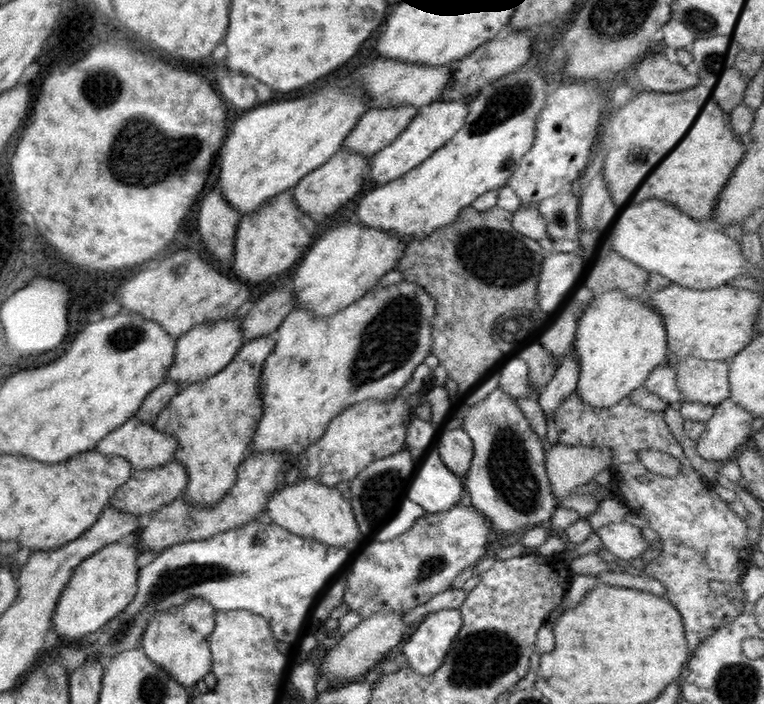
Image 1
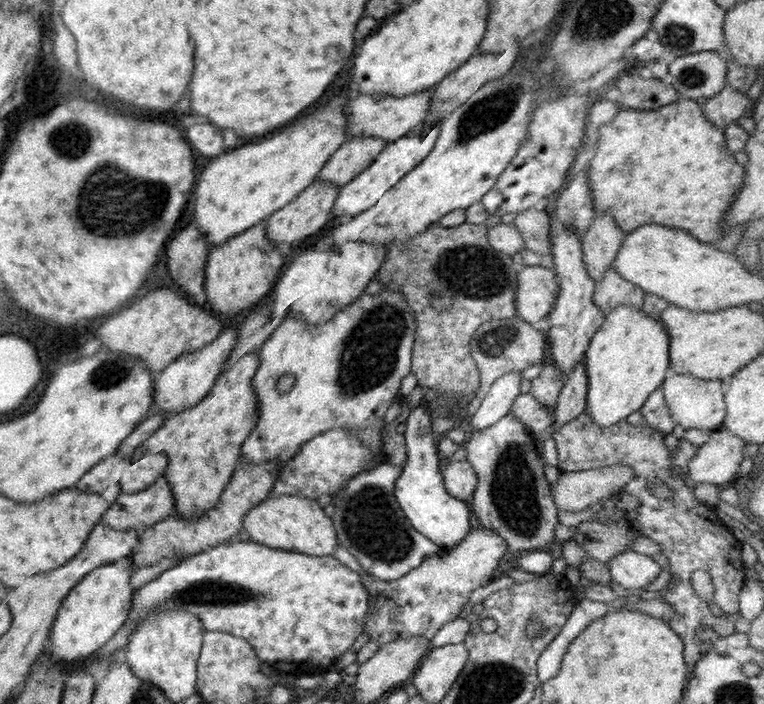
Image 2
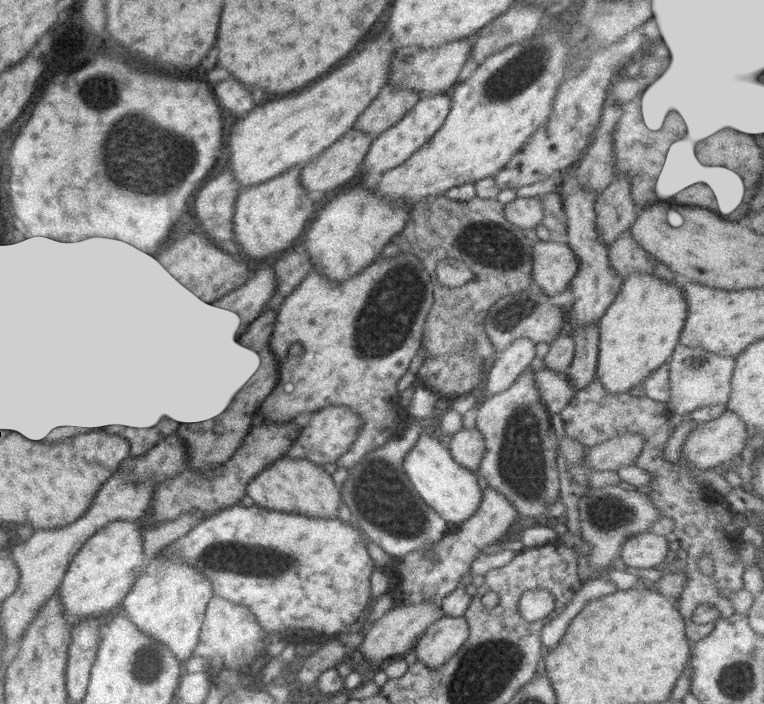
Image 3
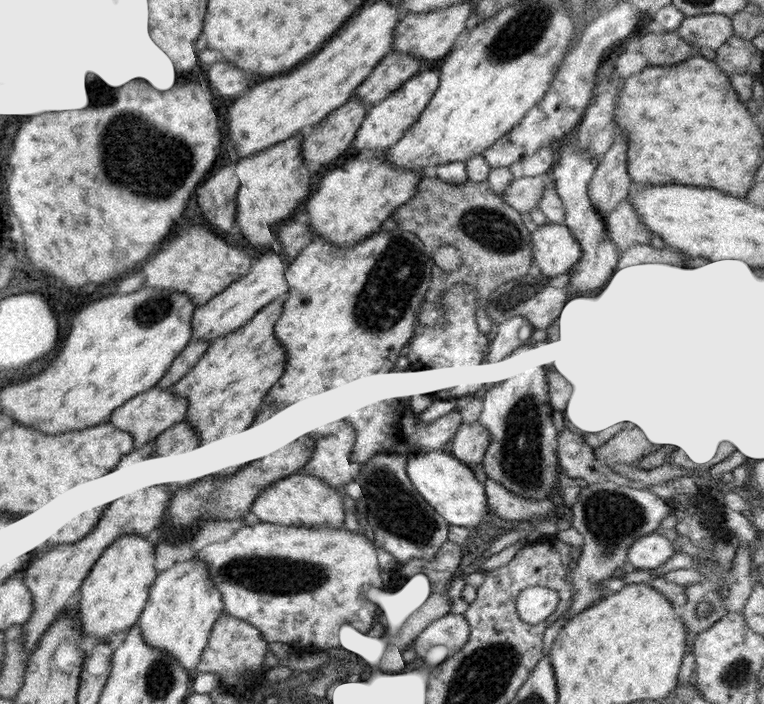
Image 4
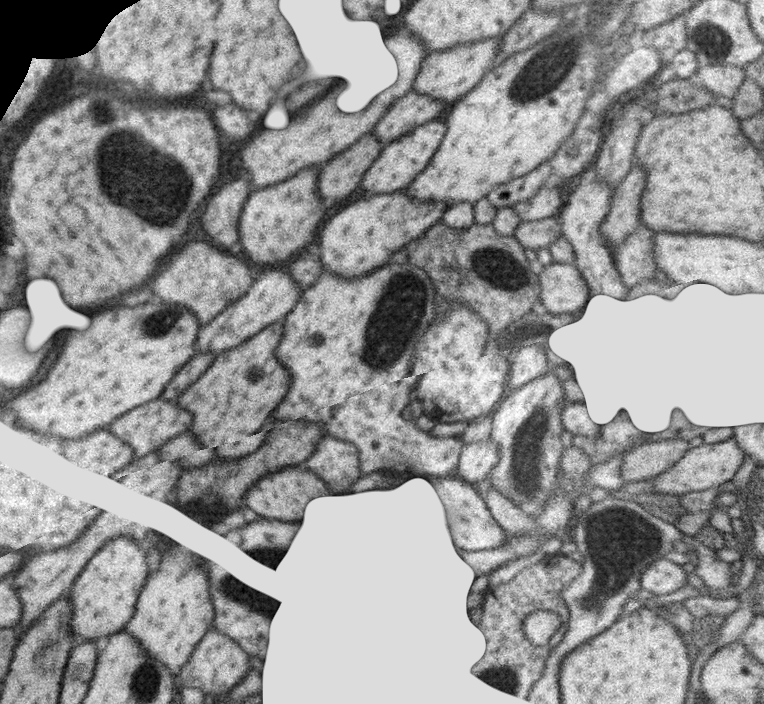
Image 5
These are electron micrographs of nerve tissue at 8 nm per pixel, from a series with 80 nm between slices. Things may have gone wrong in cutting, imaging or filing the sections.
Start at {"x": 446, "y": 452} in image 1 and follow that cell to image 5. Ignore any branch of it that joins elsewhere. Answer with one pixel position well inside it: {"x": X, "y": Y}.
{"x": 478, "y": 460}

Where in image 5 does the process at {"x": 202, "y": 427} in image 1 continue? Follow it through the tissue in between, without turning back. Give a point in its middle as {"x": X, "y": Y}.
{"x": 235, "y": 398}

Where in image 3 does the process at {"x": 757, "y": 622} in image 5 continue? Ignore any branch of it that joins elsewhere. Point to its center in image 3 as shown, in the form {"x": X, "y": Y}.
{"x": 763, "y": 617}

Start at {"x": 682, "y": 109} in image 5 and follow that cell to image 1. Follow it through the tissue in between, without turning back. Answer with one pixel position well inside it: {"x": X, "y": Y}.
{"x": 656, "y": 74}

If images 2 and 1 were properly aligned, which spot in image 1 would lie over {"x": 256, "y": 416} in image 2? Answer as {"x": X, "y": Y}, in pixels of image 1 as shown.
{"x": 276, "y": 392}

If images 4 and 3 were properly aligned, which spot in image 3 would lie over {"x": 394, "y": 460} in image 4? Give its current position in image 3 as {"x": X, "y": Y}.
{"x": 393, "y": 457}

